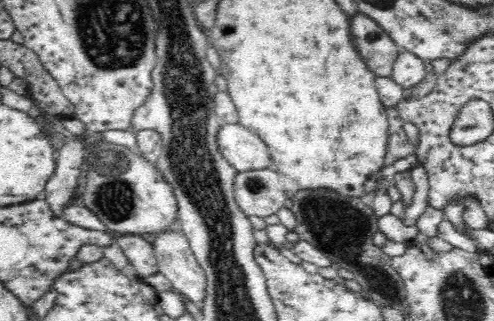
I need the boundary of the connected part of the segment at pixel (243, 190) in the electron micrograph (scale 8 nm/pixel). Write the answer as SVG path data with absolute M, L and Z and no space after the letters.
M273 167L236 174L234 196L246 215L266 218L283 208L286 191L279 175Z

